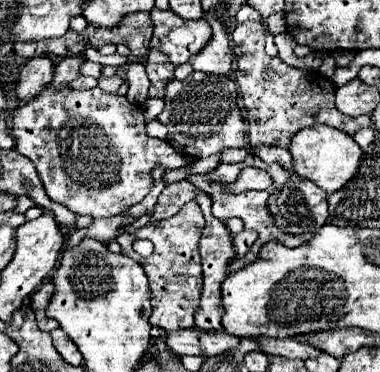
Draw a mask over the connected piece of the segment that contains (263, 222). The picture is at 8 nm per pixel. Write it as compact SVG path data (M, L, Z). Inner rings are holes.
M245 162L239 164L221 164L213 172L199 176L199 174L189 174L187 180L197 186L199 190L205 190L209 198L213 200L213 216L219 220L229 220L229 218L241 218L245 228L257 230L259 240L253 244L249 252L249 260L255 260L257 248L265 246L269 240L279 240L285 246L299 246L307 242L325 222L327 222L327 194L319 186L315 186L311 180L301 180L295 176L295 172L285 170L279 164L269 164L267 170L273 178L273 184L263 190L263 192L243 192L243 194L231 194L225 190L227 184L235 182L237 174Z

